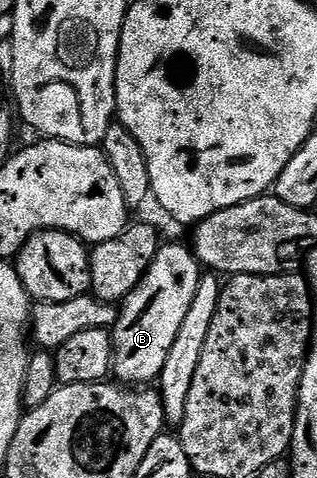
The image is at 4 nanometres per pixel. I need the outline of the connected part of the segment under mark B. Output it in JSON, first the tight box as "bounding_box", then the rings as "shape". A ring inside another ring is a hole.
{"bounding_box":[112,242,203,385],"shape":[[[163,242],[159,246],[156,257],[150,262],[149,269],[136,285],[136,289],[132,289],[132,293],[122,300],[118,319],[112,328],[114,345],[112,375],[115,380],[126,385],[150,385],[157,380],[159,373],[164,369],[164,361],[168,361],[168,349],[172,349],[172,341],[176,341],[176,333],[180,331],[180,325],[188,315],[192,297],[196,297],[196,289],[203,274],[198,258],[187,244],[185,247],[182,243]]]}

